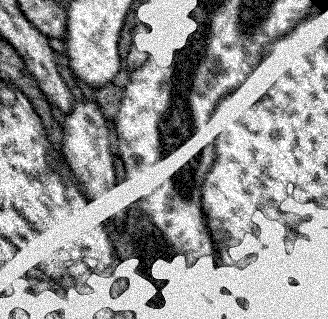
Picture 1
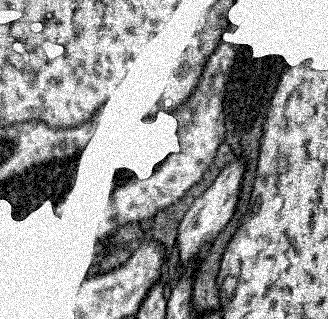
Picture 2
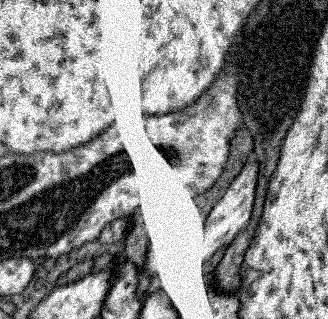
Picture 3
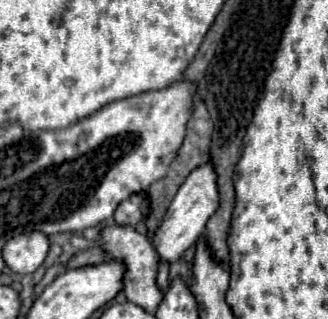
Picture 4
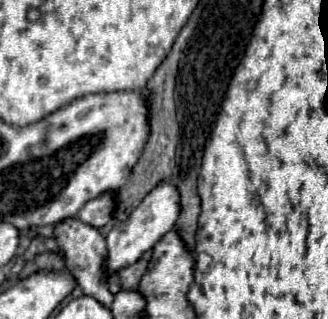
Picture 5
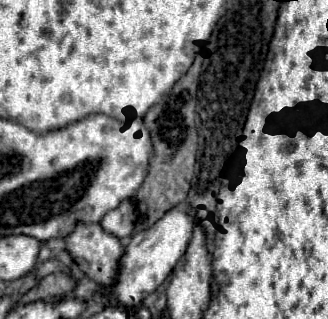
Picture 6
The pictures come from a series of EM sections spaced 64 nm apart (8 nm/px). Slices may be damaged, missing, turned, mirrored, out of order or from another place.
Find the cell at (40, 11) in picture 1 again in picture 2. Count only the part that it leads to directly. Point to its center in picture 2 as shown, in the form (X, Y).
(151, 317)

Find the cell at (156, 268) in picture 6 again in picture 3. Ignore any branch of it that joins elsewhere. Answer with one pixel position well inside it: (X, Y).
(235, 211)

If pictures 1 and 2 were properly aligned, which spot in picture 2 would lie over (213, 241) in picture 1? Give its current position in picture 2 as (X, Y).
(195, 65)

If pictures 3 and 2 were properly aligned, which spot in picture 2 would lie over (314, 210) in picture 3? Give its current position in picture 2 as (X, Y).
(299, 211)

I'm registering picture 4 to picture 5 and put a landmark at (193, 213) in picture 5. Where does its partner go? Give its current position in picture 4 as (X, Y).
(225, 208)

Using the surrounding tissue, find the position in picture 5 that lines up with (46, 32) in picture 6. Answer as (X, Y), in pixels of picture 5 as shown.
(28, 15)

